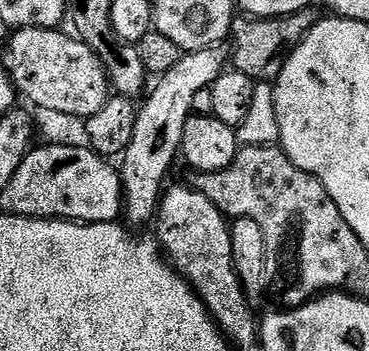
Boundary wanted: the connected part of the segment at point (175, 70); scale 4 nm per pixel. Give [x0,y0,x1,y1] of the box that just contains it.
[120,45,227,229]

